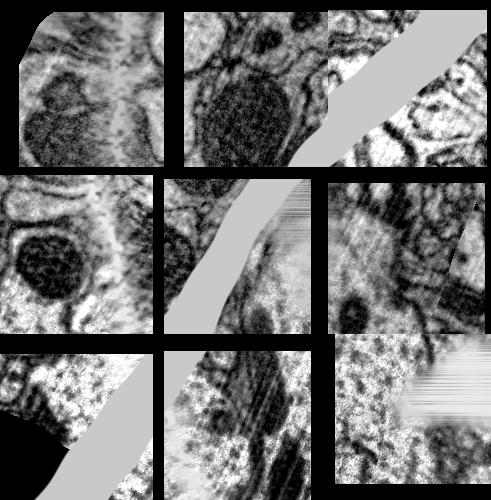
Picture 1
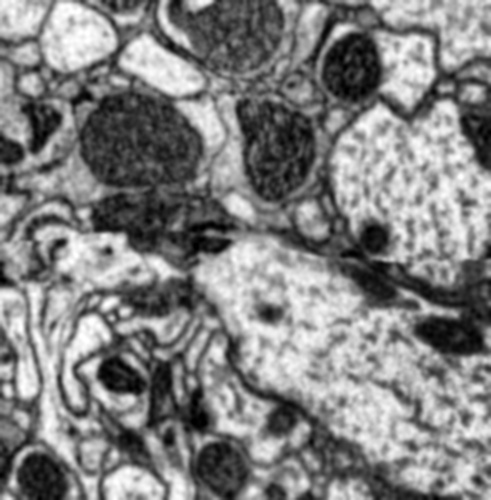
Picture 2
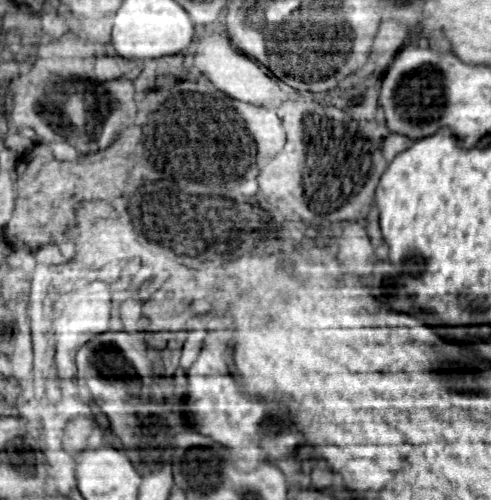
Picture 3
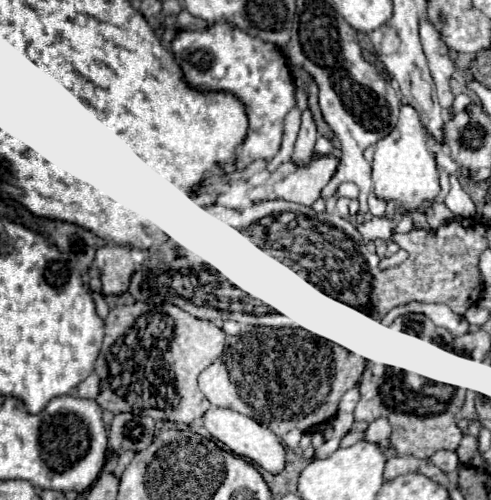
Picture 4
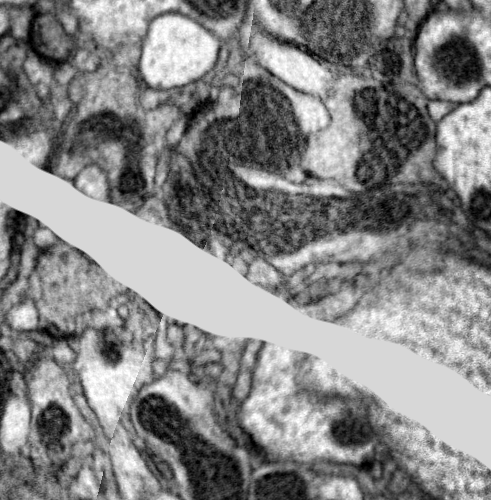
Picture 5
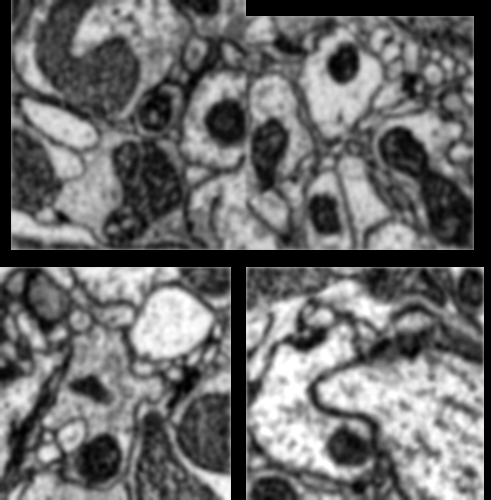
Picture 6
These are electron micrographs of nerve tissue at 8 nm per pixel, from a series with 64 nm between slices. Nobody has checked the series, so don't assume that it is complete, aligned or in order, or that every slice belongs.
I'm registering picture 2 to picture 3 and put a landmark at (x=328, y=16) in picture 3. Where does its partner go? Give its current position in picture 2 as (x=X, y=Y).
(x=251, y=2)

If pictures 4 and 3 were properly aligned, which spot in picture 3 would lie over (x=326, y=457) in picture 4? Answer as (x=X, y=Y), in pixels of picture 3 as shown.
(x=164, y=51)

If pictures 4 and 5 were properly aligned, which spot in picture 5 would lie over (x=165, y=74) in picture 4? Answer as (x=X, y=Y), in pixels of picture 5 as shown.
(x=378, y=420)

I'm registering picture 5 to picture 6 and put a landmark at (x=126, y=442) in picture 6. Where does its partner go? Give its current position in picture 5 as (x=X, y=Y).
(x=150, y=173)

